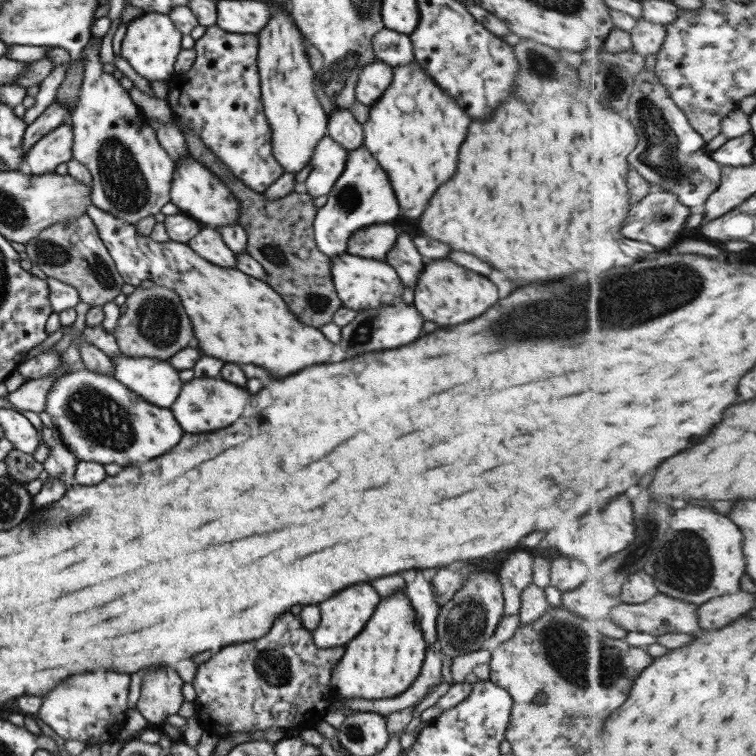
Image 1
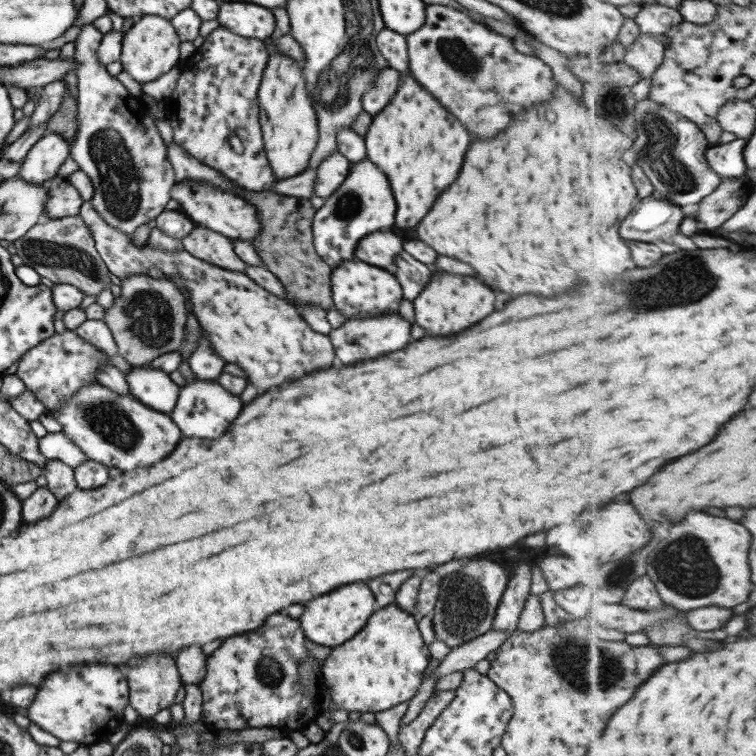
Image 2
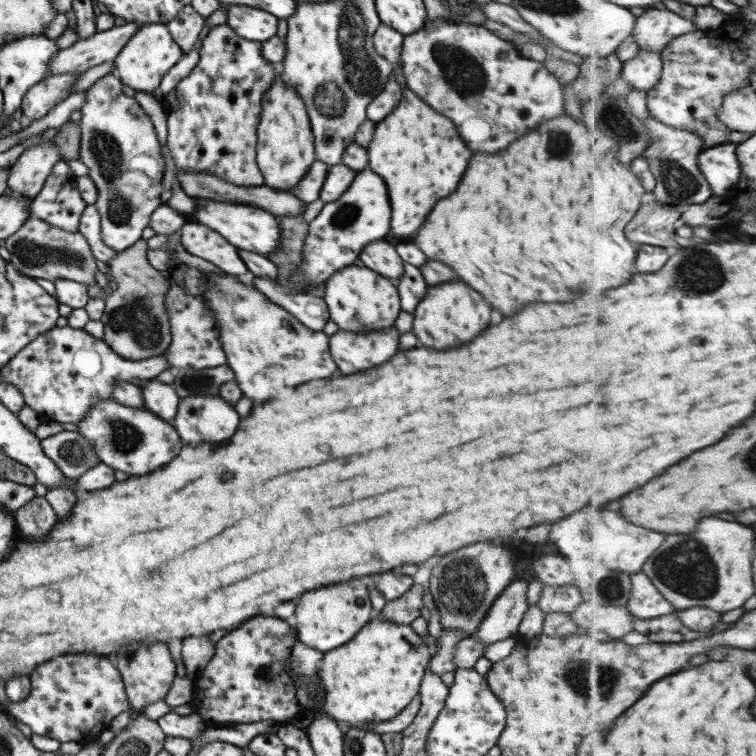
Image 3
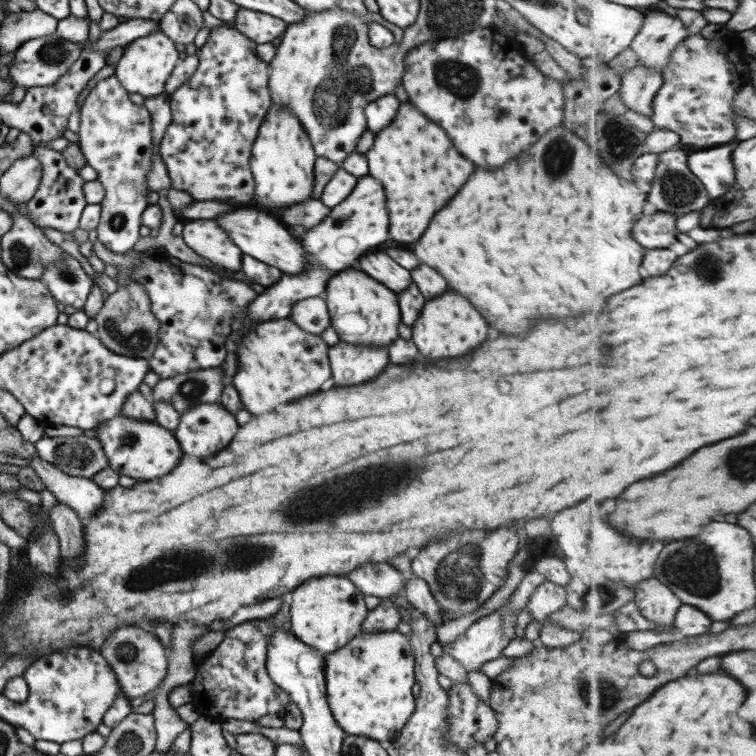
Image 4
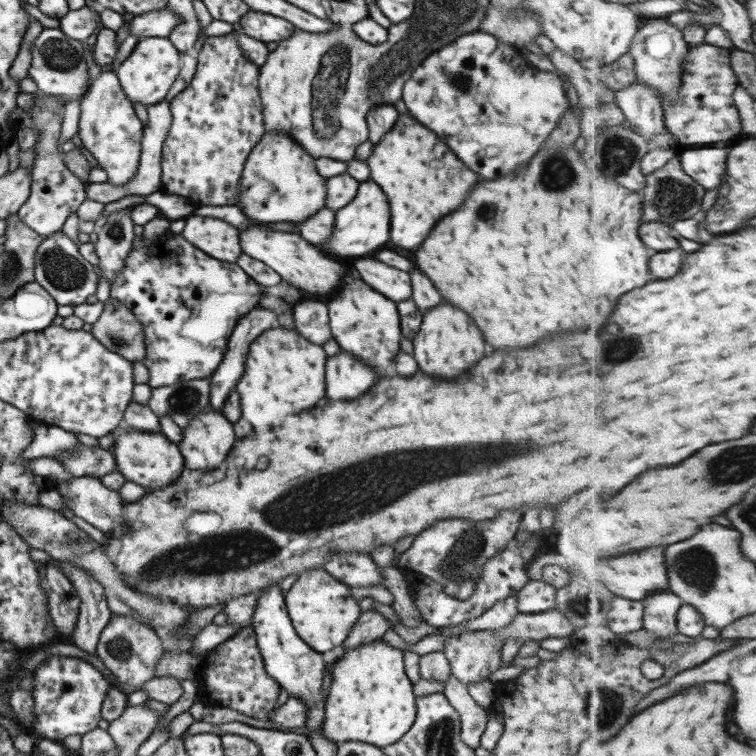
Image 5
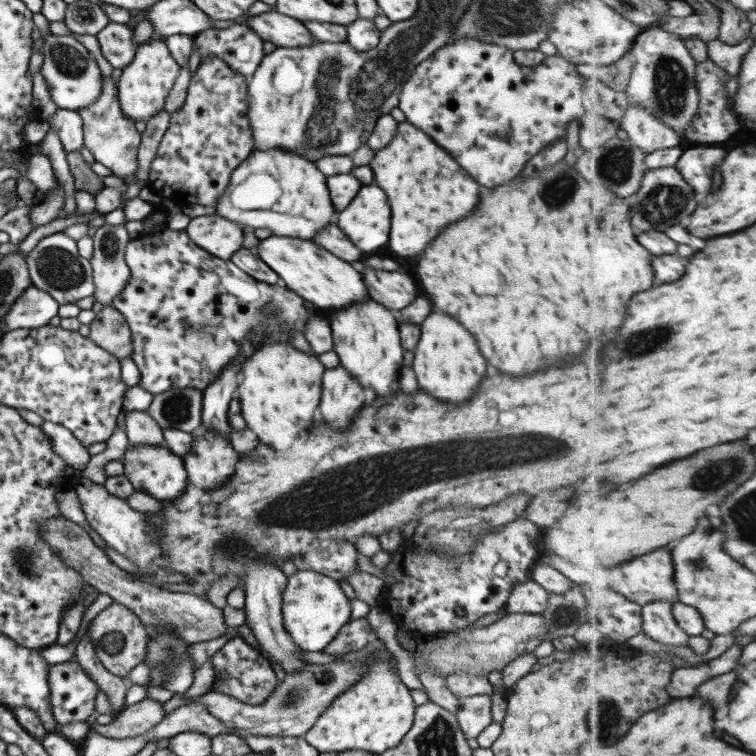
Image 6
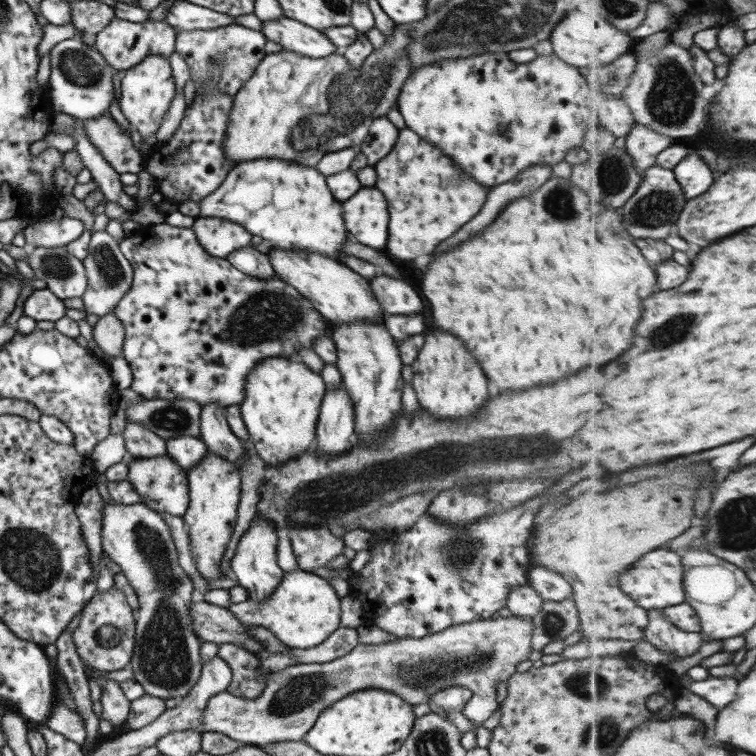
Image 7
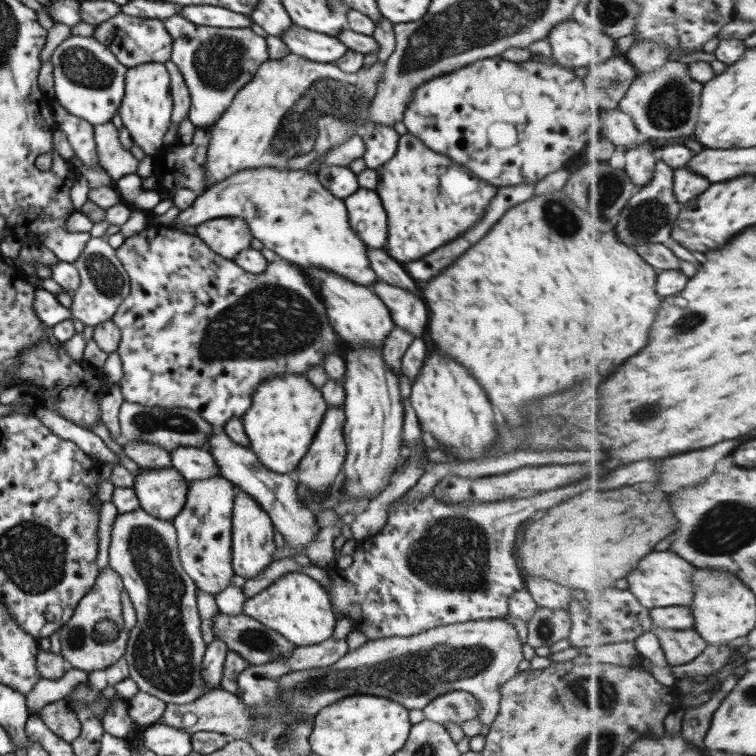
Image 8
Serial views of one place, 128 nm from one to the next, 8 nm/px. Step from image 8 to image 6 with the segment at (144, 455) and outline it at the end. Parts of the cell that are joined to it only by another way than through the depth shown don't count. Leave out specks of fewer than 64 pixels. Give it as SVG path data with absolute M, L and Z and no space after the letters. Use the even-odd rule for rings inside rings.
M129 411L124 416L124 431L128 445L164 446L162 429L146 411Z

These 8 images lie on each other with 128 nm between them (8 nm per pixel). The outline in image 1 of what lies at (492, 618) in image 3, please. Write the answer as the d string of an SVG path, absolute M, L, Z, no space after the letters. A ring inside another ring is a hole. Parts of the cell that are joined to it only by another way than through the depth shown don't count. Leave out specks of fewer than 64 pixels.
M514 552L501 564L498 582L501 584L502 617L518 615L520 594L532 582L532 558L525 552Z

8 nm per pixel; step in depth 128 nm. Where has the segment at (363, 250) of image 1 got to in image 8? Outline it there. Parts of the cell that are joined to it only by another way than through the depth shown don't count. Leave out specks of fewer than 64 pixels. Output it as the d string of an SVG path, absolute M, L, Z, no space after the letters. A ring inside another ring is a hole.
M373 284L375 294L387 307L394 326L410 333L413 339L421 338L427 324L427 310L419 298L389 284Z

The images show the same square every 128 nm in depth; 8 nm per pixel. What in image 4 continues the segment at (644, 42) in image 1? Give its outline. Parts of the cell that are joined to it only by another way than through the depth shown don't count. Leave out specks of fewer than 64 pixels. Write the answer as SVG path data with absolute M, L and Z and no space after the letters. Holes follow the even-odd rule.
M639 64L622 77L622 88L618 94L629 109L652 120L653 100L663 86L661 73Z

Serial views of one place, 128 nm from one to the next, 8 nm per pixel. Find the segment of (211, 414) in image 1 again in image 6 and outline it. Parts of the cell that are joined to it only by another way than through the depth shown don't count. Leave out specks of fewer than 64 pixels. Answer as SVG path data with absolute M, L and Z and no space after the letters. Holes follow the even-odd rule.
M217 432L191 434L193 446L183 454L182 463L186 472L186 481L205 492L221 488L231 476L237 462L237 452L230 440Z

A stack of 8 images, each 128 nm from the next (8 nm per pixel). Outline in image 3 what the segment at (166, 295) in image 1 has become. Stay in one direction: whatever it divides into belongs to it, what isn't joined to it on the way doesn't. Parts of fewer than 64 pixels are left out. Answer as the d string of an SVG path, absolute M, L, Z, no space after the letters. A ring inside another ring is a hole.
M139 238L129 248L111 257L107 264L109 279L117 287L109 290L99 320L103 324L102 341L117 355L127 360L141 360L159 356L171 343L169 318L165 312L165 293L169 280L163 278L145 258L145 240Z

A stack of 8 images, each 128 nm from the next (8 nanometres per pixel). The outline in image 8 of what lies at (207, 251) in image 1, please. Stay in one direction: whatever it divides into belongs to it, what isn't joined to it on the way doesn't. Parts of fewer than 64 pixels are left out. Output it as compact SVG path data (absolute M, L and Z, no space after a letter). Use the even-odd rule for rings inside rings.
M221 217L195 226L195 234L215 254L227 260L250 247L251 233L245 219Z

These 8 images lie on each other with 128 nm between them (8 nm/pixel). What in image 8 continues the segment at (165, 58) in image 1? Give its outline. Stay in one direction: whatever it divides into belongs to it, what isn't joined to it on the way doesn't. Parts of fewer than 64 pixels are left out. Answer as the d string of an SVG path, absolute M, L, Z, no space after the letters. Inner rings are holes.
M145 62L126 70L124 94L118 108L122 127L127 129L133 144L145 155L154 155L163 146L165 132L170 127L172 99L169 95L168 73L161 62Z

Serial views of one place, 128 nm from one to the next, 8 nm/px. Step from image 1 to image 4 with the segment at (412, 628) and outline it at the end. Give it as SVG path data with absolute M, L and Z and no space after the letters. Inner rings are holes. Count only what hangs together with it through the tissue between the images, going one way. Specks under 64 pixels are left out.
M396 630L365 634L358 632L345 646L325 654L326 699L333 720L345 735L365 736L386 744L398 736L405 722L413 714L415 701L411 693L414 682L413 650L407 635Z

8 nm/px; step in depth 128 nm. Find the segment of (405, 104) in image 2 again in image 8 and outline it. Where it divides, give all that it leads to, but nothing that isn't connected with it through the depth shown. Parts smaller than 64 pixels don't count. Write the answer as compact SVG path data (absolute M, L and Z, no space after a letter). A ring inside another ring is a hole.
M409 133L398 136L396 150L397 152L391 160L387 160L383 166L377 168L379 182L377 182L375 192L377 192L377 196L383 204L383 210L387 212L387 244L385 244L387 254L397 262L411 262L411 260L417 260L417 258L425 256L425 252L433 252L435 248L439 248L439 246L455 240L463 232L467 232L467 228L471 228L479 218L482 218L487 202L489 203L493 199L497 188L488 184L485 180L477 178L478 190L462 195L459 202L454 204L450 198L447 200L443 194L439 194L439 186L437 186L437 172L447 170L449 164L453 166L449 157L433 152Z

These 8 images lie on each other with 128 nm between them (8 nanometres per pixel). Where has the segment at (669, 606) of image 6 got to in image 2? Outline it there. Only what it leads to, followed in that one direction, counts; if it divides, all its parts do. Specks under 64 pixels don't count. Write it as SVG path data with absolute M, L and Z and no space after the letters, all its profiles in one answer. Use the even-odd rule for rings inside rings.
M648 575L636 578L628 586L622 604L635 610L659 610L666 606L655 582Z

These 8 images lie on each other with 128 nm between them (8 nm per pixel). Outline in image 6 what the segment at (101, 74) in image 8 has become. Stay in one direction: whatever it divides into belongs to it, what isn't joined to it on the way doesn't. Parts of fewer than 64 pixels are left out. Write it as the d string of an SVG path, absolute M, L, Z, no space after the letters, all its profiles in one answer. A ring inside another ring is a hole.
M47 32L44 40L38 41L36 49L43 55L40 76L46 83L51 102L58 109L77 112L96 102L102 92L102 76L94 58L76 39Z

